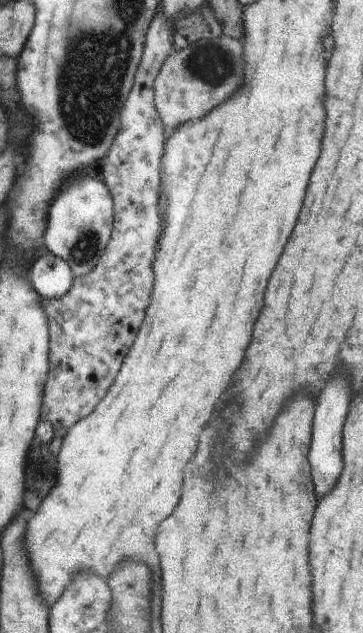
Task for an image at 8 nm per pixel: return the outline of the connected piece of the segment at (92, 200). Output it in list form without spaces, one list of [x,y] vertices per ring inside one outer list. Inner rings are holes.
[[[78,177],[52,202],[42,243],[48,252],[66,261],[74,277],[86,276],[100,262],[113,229],[113,200],[104,181]]]

